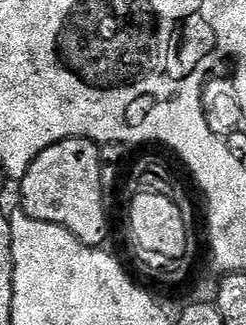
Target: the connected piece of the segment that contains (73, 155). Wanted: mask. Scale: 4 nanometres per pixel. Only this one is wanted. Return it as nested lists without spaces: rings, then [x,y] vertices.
[[[82,136],[58,142],[38,158],[26,170],[18,182],[19,207],[38,222],[50,222],[70,230],[83,244],[100,248],[108,236],[108,208],[104,205],[106,193],[102,186],[104,165],[100,163],[100,145]]]

